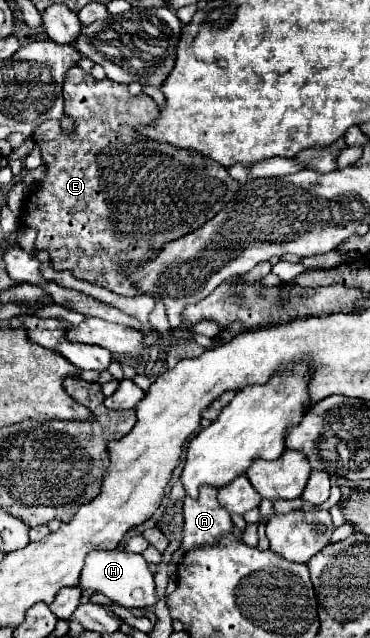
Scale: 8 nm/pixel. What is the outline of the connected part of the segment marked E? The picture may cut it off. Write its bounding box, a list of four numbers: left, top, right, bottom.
[20,66,238,296]

